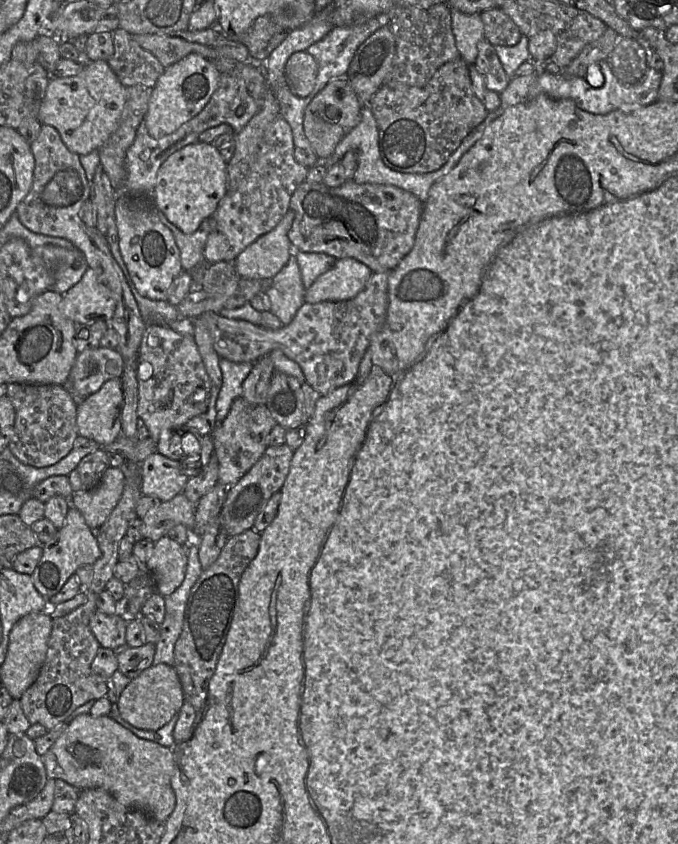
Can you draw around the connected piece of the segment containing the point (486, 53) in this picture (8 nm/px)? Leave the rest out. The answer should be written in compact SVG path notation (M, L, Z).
M483 38L477 44L478 55L475 66L483 76L486 87L499 94L506 89L510 77L505 72L494 45Z

